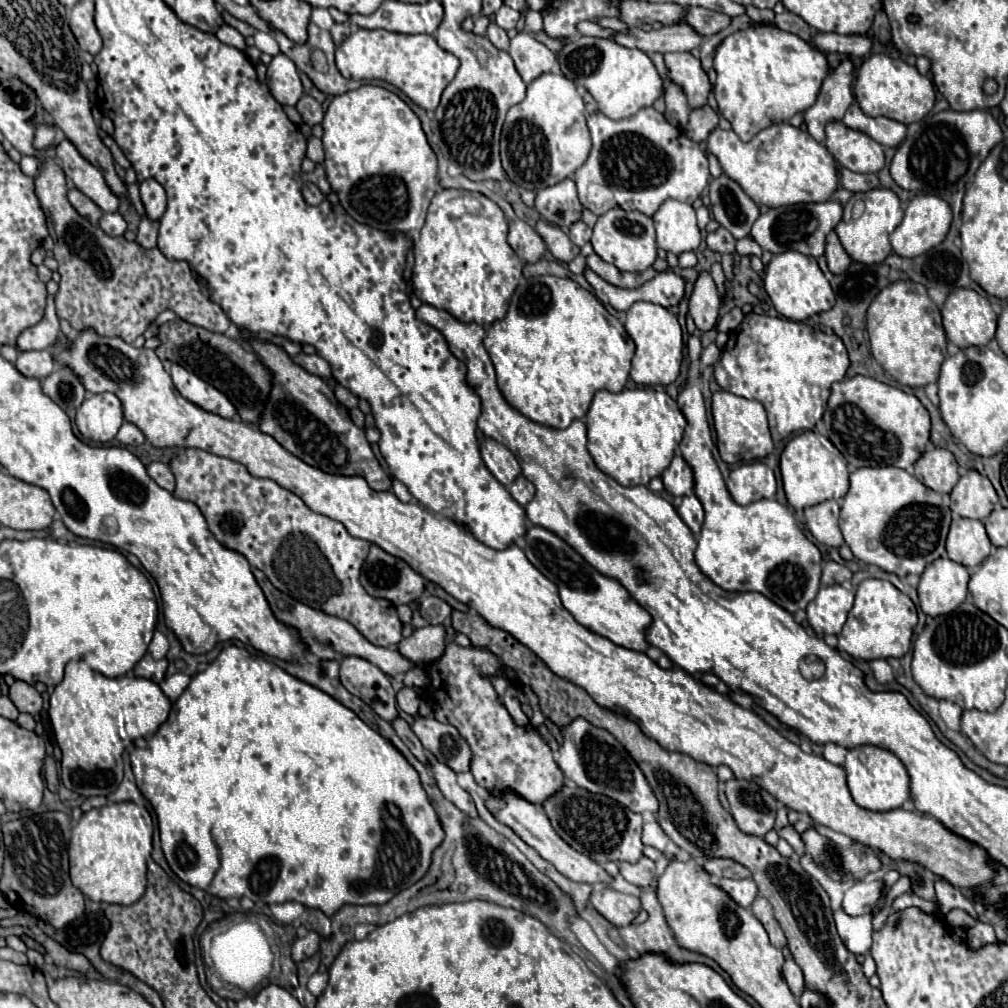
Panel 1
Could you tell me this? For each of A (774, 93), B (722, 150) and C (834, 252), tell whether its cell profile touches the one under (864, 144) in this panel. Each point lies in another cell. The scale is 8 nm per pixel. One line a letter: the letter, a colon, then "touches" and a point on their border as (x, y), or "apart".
A: apart
B: touches (831, 154)
C: apart

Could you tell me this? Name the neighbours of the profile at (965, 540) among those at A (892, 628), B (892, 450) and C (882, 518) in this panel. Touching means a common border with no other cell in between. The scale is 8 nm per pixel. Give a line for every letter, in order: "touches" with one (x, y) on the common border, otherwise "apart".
A: apart
B: apart
C: touches (947, 534)

